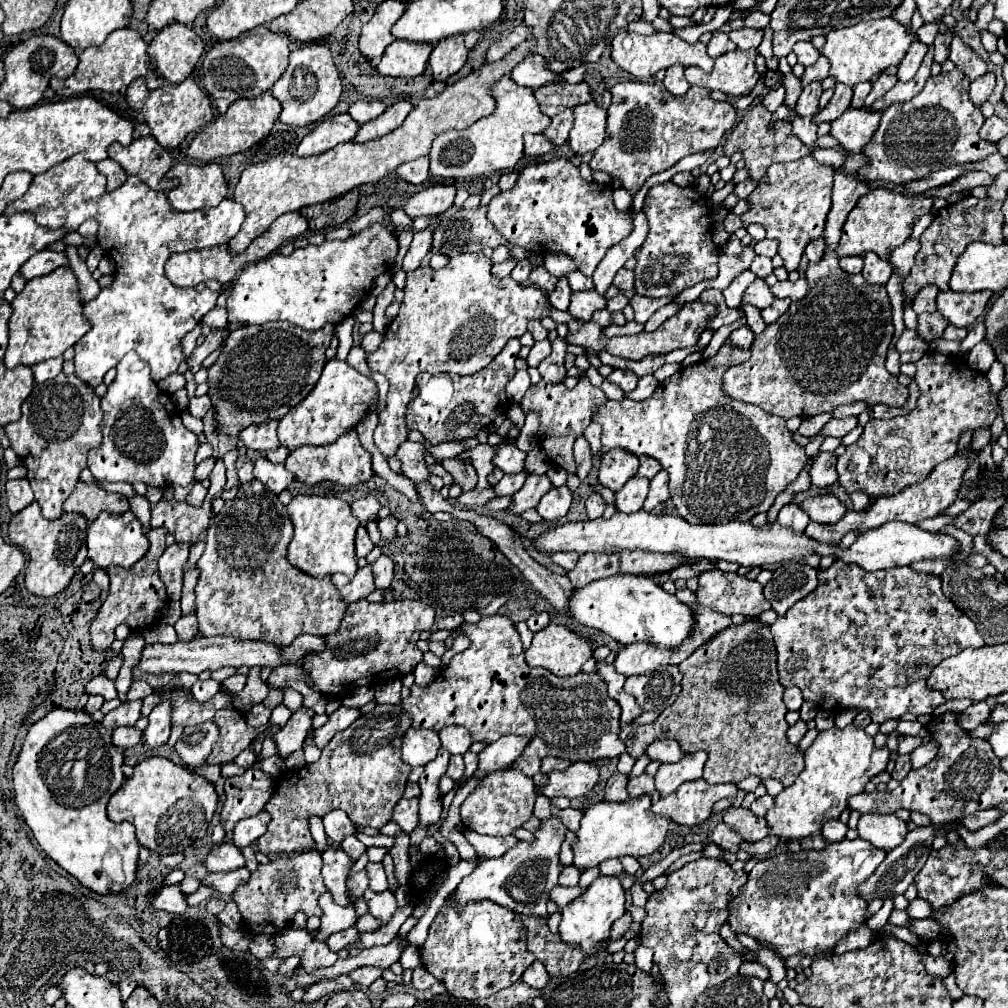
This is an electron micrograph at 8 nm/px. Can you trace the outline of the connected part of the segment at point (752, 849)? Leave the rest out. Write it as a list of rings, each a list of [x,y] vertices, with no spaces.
[[[766,837],[766,839],[758,841],[758,843],[746,843],[746,841],[742,841],[740,849],[744,849],[746,853],[750,853],[754,857],[754,855],[766,855],[766,853],[770,853],[776,843],[778,843],[776,837]]]

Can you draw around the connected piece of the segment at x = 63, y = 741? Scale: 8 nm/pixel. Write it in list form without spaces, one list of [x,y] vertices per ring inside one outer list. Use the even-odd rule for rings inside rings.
[[[52,709],[44,719],[30,727],[12,771],[16,805],[20,807],[26,825],[32,829],[36,843],[54,863],[58,863],[66,873],[70,873],[84,887],[98,895],[124,893],[132,885],[138,867],[140,843],[134,835],[134,825],[116,825],[106,817],[108,799],[124,783],[124,775],[120,771],[122,761],[122,753],[110,741],[110,731],[104,729],[100,723],[92,721],[88,713]]]

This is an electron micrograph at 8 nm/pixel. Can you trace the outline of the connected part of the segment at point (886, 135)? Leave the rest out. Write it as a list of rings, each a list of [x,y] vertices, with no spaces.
[[[952,69],[950,73],[940,73],[936,77],[930,77],[924,85],[924,89],[912,97],[912,101],[904,101],[904,103],[896,103],[890,105],[880,119],[880,127],[874,133],[872,141],[868,141],[868,145],[862,149],[862,155],[868,157],[868,165],[864,165],[858,173],[866,179],[880,179],[880,181],[890,181],[896,185],[906,185],[910,181],[918,181],[922,177],[928,177],[932,171],[944,169],[944,167],[952,167],[952,165],[962,165],[968,161],[980,161],[984,157],[988,157],[990,153],[996,153],[998,147],[992,141],[984,141],[980,139],[978,131],[984,123],[984,115],[980,111],[980,107],[972,105],[970,97],[968,97],[968,77],[964,77],[964,73],[960,73],[958,69]]]

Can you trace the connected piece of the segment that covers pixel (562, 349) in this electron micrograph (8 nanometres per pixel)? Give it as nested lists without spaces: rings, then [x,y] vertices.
[[[556,337],[552,341],[552,353],[538,365],[542,381],[546,381],[546,383],[560,383],[566,377],[564,355],[566,355],[566,341]]]

